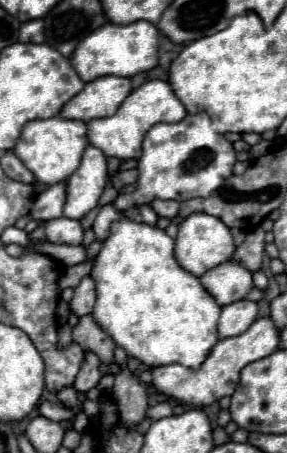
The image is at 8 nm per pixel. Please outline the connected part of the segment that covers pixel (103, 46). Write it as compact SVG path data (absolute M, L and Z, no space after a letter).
M138 20L126 26L108 22L102 28L98 28L98 32L92 32L90 36L86 36L82 44L78 44L72 56L74 68L78 68L78 76L84 82L92 82L108 74L128 78L128 76L152 70L158 64L158 38L160 38L158 28L146 20Z

